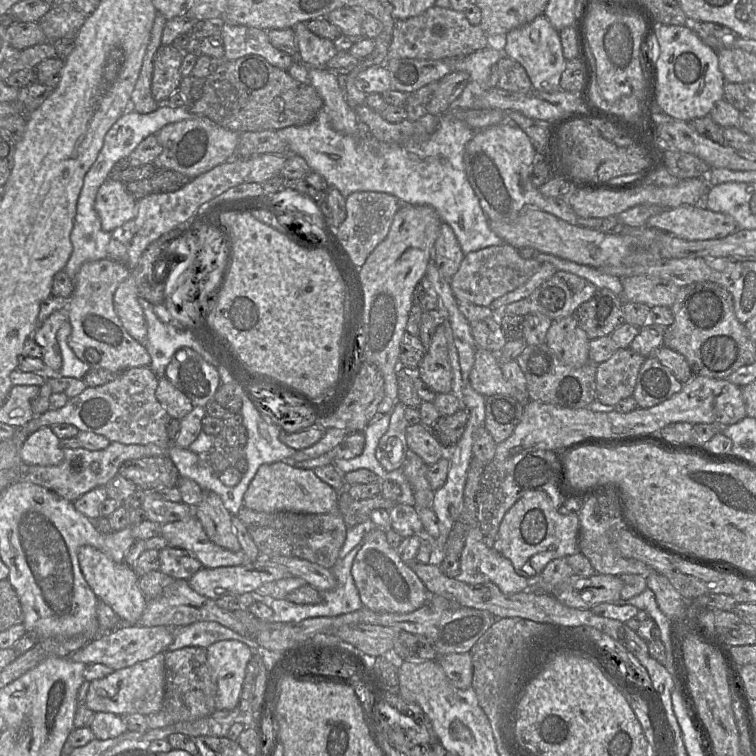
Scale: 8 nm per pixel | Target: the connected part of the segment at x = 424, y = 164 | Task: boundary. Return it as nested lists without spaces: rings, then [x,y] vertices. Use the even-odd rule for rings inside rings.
[[[323,108],[309,124],[290,126],[276,131],[279,137],[287,143],[289,153],[304,158],[312,171],[323,176],[329,187],[338,189],[345,199],[354,192],[383,192],[396,196],[403,204],[431,206],[441,221],[452,228],[465,255],[505,243],[490,229],[488,218],[466,176],[463,160],[465,146],[476,131],[464,121],[456,118],[450,111],[439,116],[437,129],[427,140],[407,147],[380,142],[364,126],[362,126],[360,138],[339,133],[332,128]]]

